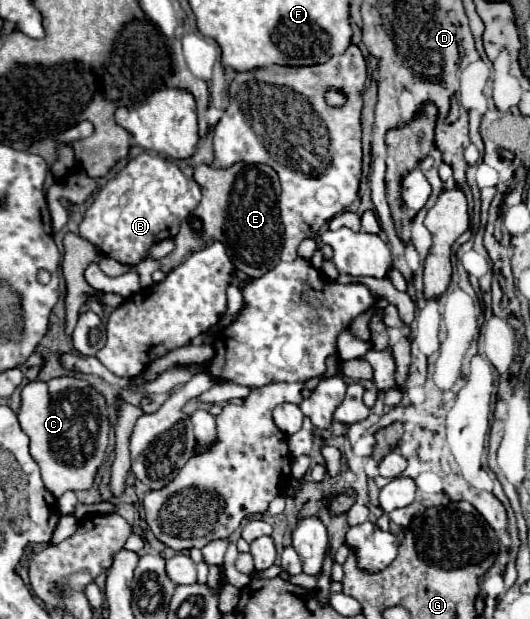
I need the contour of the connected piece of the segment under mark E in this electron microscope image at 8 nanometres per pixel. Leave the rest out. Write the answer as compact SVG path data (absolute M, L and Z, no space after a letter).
M237 162L229 168L213 168L207 164L199 164L193 172L193 178L201 186L203 198L195 212L181 224L179 234L173 238L175 250L165 260L151 260L145 258L137 266L123 266L111 258L103 258L99 262L103 274L107 276L121 276L123 272L137 270L141 276L141 288L153 286L153 270L171 272L177 268L183 258L189 258L193 252L203 250L211 242L223 242L227 248L229 258L233 260L235 268L245 272L251 278L261 278L273 266L279 264L281 248L283 248L283 228L279 216L279 178L271 166L265 164L245 164Z

